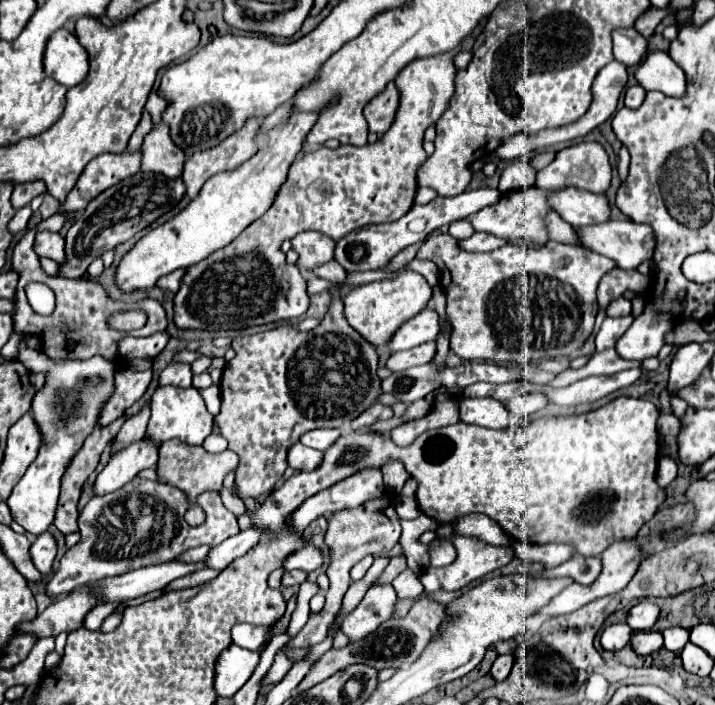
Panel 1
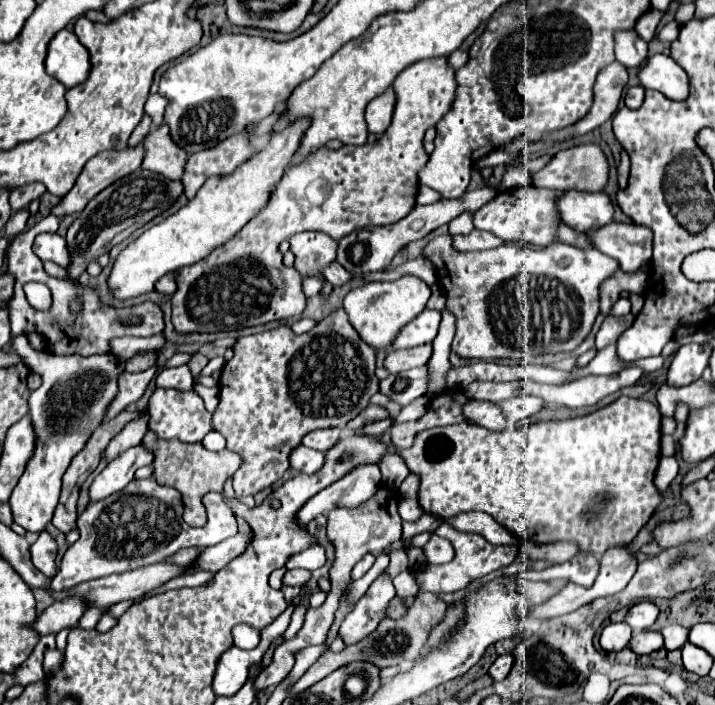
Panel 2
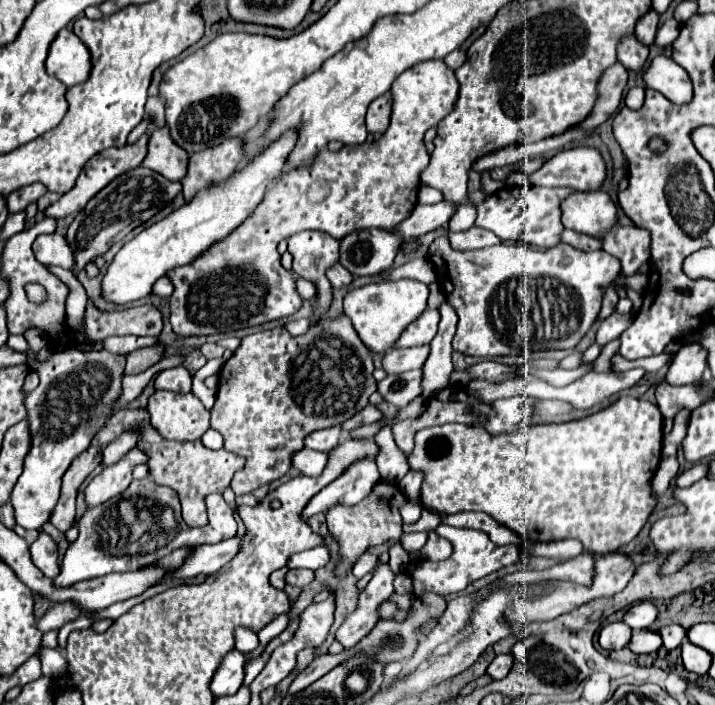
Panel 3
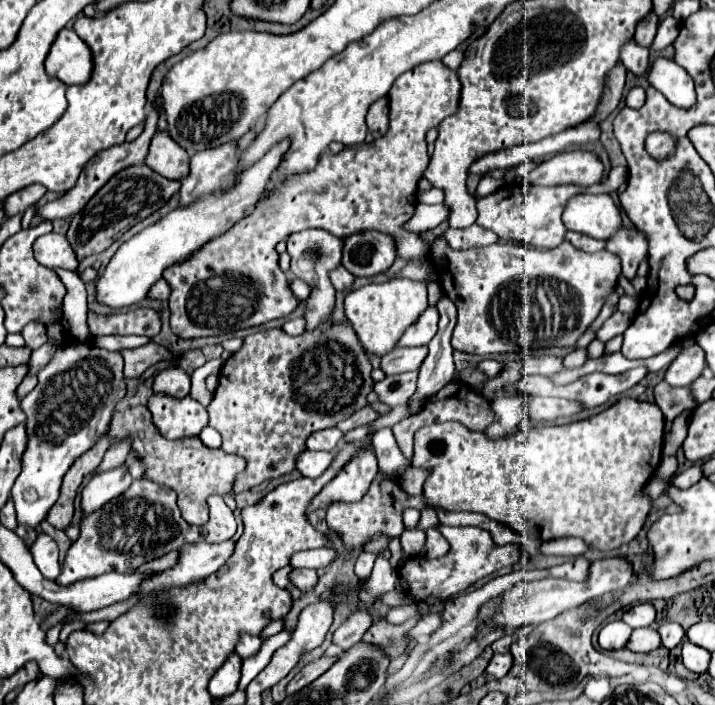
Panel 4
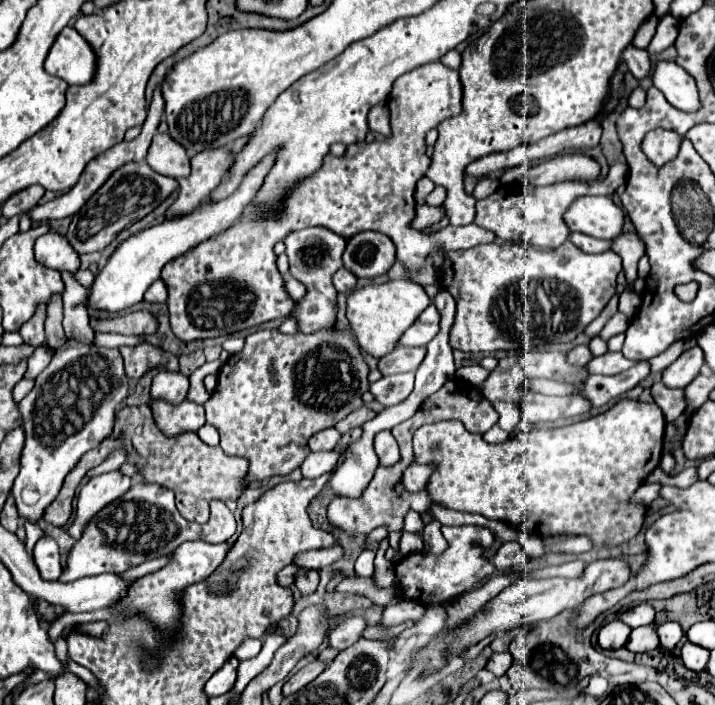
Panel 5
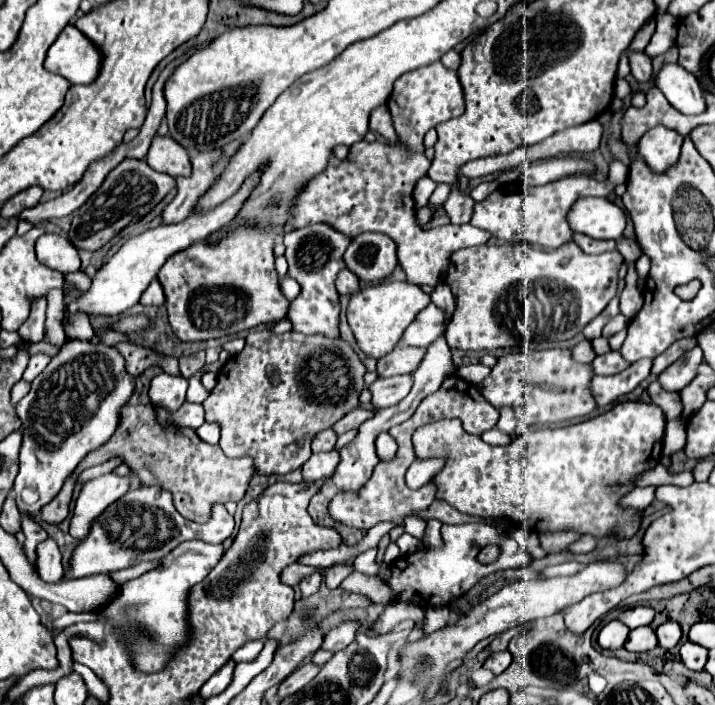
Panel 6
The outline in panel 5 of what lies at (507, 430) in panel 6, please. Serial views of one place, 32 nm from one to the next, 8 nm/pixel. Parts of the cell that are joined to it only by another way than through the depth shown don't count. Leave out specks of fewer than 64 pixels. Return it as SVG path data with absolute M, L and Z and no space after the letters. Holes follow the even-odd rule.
M498 402L498 404L494 404L494 408L500 414L498 426L502 430L506 430L506 432L512 434L514 428L518 426L518 422L520 422L520 410L518 410L518 406L514 402Z

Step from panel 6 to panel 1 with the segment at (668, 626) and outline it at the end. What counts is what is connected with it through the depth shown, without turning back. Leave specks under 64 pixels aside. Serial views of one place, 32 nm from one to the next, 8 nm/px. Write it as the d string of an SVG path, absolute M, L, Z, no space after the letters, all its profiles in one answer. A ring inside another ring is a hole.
M670 626L662 632L664 636L664 648L666 650L672 650L672 652L680 652L686 642L688 642L688 636L690 636L690 630L682 628L682 626Z

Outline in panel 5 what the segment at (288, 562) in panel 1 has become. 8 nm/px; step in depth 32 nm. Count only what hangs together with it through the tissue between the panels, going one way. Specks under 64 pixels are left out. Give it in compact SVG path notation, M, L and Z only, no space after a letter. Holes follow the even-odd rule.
M334 546L334 548L328 548L328 550L310 550L310 552L298 554L294 558L294 564L302 566L302 568L320 570L320 568L326 568L326 566L334 564L342 556L344 556L344 548L342 546Z

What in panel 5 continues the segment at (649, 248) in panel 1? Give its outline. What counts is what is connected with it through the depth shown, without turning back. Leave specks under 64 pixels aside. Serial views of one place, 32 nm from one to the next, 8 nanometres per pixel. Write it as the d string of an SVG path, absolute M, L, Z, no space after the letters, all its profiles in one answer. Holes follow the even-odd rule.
M620 234L614 240L612 250L622 256L622 266L626 270L626 282L632 286L636 282L636 278L638 278L636 264L644 256L644 244L642 244L642 240L638 240L636 234Z

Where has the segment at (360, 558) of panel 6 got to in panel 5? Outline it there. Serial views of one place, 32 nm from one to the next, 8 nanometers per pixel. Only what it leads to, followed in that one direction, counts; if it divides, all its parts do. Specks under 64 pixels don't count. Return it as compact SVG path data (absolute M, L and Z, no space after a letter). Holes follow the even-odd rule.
M366 550L366 552L362 552L358 558L356 558L354 564L354 570L357 575L364 577L371 577L374 574L374 552L372 550Z

